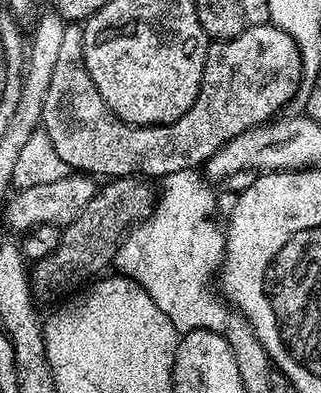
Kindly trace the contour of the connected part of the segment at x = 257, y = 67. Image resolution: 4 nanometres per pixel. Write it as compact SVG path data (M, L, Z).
M70 23L64 31L52 79L49 80L48 93L44 98L41 128L46 130L48 139L52 139L56 155L60 155L60 159L64 159L64 163L71 170L83 171L88 175L103 173L103 178L106 179L135 175L161 179L176 171L197 170L205 166L206 160L216 155L220 147L236 139L236 135L277 118L282 111L280 109L302 88L302 60L298 44L292 39L292 35L271 24L247 25L234 39L210 41L207 44L202 86L192 107L188 107L188 111L184 111L180 119L163 125L129 125L110 110L108 103L100 95L84 61L82 30L77 24Z

